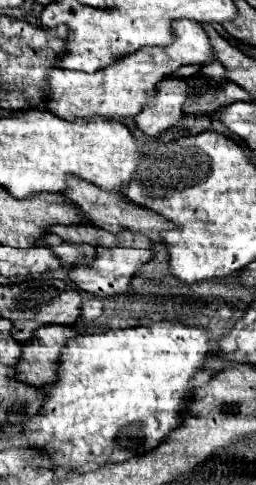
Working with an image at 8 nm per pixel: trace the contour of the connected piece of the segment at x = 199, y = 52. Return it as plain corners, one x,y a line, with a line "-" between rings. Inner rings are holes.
175,20
173,30
177,34
177,40
171,46
157,48
141,48
133,52
131,56
121,58
117,64
101,68
93,74
87,72
73,72
73,70
53,70
49,74
51,94
47,100
47,108
65,118
75,120
83,118
89,120
93,116
101,118
135,118
137,112
143,112
145,104
157,96
157,84
161,80
171,78
181,66
193,66
193,64
209,64
217,60
217,54
213,50
209,34
203,30
201,24
193,20

